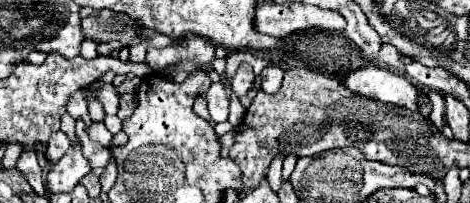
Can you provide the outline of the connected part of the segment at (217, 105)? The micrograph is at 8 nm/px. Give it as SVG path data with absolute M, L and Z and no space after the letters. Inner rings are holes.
M211 83L211 87L201 93L201 97L207 101L209 111L215 111L215 117L211 117L215 123L227 121L229 117L229 97L225 95L223 83Z

